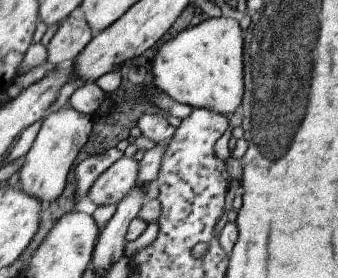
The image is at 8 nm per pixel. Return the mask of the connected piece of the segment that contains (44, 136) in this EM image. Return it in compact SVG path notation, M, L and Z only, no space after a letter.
M67 105L49 115L44 115L41 127L31 147L23 156L23 163L18 169L18 188L25 195L35 198L44 206L54 202L63 191L65 175L75 161L75 155L79 153L79 149L87 141L91 126L89 114L76 112Z

